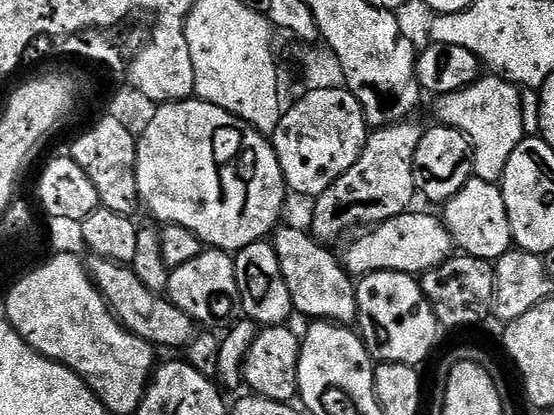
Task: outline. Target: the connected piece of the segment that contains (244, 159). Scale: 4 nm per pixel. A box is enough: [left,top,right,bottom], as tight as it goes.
[136,97,290,253]

